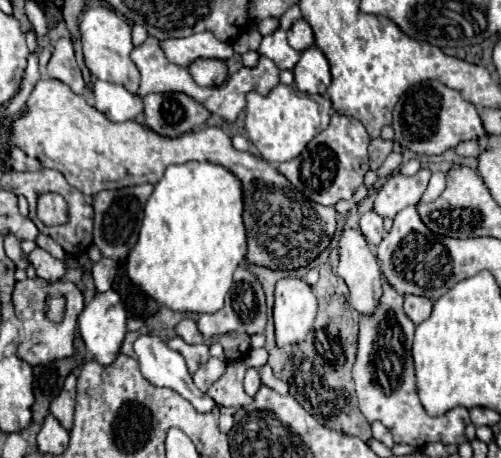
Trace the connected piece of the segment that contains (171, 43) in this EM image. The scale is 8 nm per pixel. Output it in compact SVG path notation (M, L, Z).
M200 32L192 34L188 38L172 38L160 42L164 54L168 60L176 66L188 68L194 60L198 58L218 58L218 60L228 60L232 58L234 50L230 44L224 44L212 36L212 32Z

